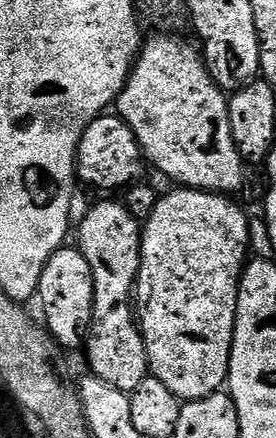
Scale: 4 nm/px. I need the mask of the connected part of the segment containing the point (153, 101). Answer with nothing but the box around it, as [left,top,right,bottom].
[116,32,247,195]

